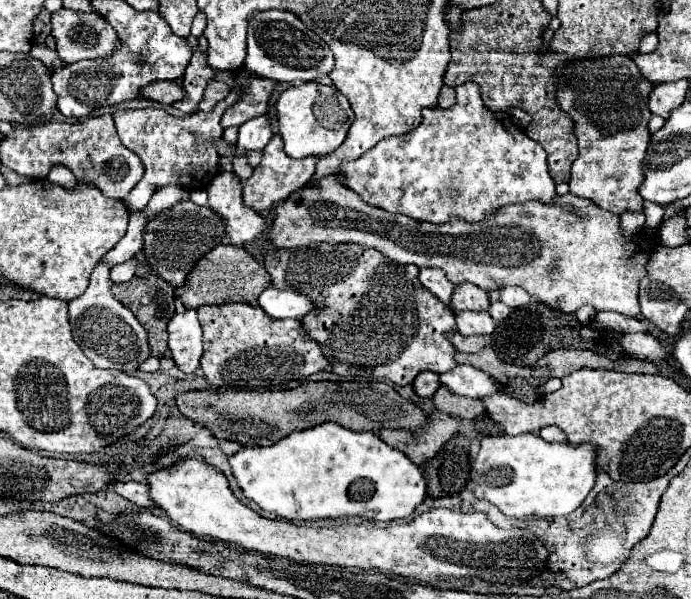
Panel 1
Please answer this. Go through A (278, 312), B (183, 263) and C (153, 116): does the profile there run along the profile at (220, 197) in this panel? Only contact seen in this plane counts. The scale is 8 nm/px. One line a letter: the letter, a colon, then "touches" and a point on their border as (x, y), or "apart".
A: apart
B: touches (219, 215)
C: touches (212, 178)

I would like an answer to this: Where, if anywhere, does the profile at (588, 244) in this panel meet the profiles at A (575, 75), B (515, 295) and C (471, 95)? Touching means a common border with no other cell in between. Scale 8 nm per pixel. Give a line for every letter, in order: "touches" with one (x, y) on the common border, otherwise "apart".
A: touches (594, 203)
B: touches (519, 286)
C: touches (444, 222)

